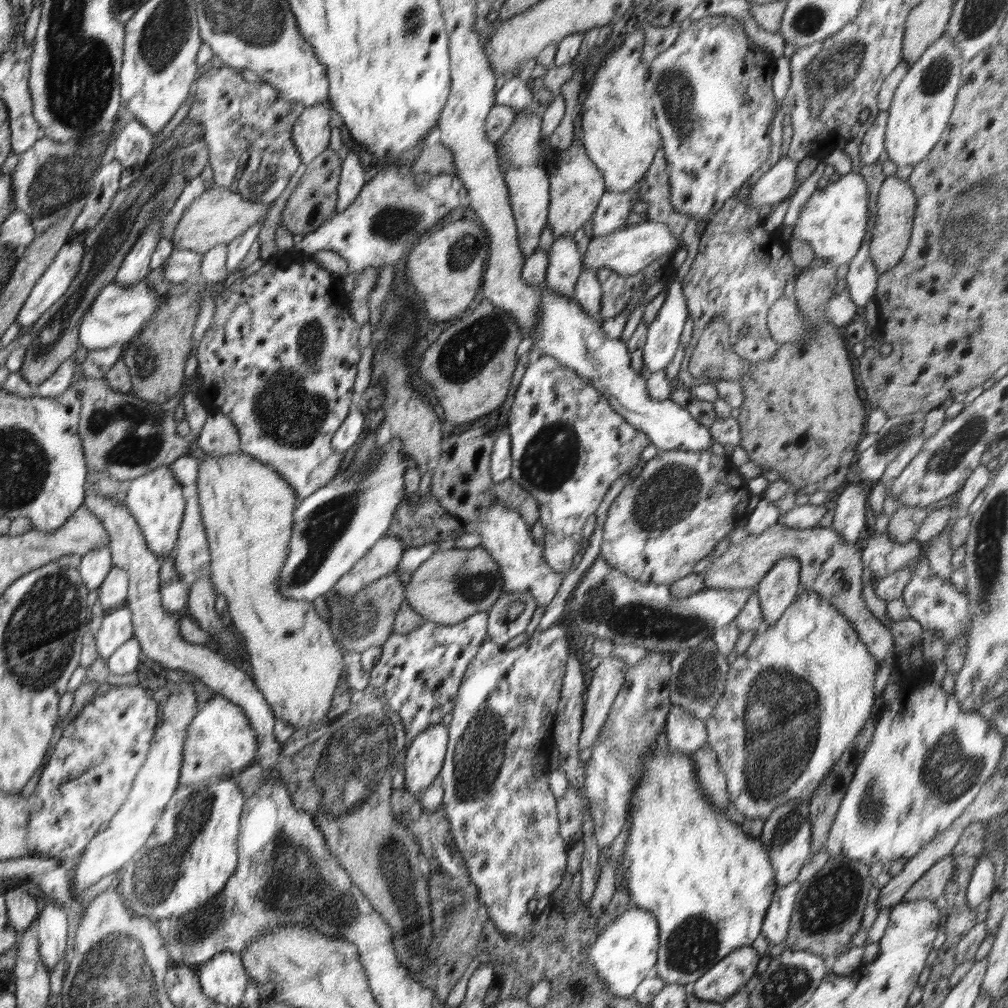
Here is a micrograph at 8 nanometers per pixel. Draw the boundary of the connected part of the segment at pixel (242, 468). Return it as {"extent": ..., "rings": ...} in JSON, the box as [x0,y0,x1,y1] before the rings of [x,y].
{"extent":[197,452,343,730],"rings":[[[234,452],[226,456],[212,456],[206,453],[206,459],[199,459],[199,473],[197,478],[197,495],[201,508],[201,517],[207,534],[207,543],[209,544],[210,568],[211,568],[211,585],[213,591],[226,599],[226,619],[230,622],[233,630],[236,630],[242,636],[244,642],[244,650],[248,657],[249,665],[252,667],[253,683],[256,688],[265,696],[266,702],[270,705],[272,713],[277,720],[282,720],[286,724],[292,725],[295,730],[306,729],[314,724],[324,720],[324,715],[330,710],[332,699],[336,687],[341,682],[340,674],[343,669],[343,654],[337,646],[330,632],[327,622],[318,614],[316,614],[313,602],[298,602],[298,600],[286,600],[284,596],[280,596],[278,592],[278,575],[284,566],[286,557],[288,556],[288,545],[290,544],[291,532],[293,527],[293,514],[296,504],[297,494],[295,490],[288,484],[288,481],[279,472],[276,472],[267,463],[256,460],[253,456],[245,452]]]}

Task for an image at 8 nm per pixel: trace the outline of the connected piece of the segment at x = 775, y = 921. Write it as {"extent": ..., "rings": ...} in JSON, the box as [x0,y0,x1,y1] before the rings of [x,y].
{"extent":[761,880,801,946],"rings":[[[795,880],[786,886],[778,886],[773,891],[773,897],[761,928],[761,934],[770,946],[782,944],[786,940],[800,887],[801,883]]]}

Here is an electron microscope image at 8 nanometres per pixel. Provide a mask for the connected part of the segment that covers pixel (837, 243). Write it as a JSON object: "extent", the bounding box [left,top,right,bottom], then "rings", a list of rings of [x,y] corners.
{"extent":[793,172,869,264],"rings":[[[850,172],[840,177],[837,182],[829,183],[822,190],[816,189],[812,196],[805,202],[800,216],[794,224],[793,238],[807,243],[818,258],[826,258],[836,264],[849,264],[856,256],[858,249],[862,247],[864,235],[866,235],[867,221],[869,214],[869,196],[867,184],[864,178],[857,173]]]}

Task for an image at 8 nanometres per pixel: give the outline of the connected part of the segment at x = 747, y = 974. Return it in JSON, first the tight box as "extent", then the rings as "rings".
{"extent":[693,946,760,1003],"rings":[[[752,946],[736,949],[693,982],[693,995],[700,1000],[723,1003],[756,975],[760,958]]]}

